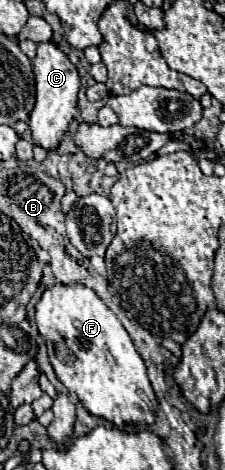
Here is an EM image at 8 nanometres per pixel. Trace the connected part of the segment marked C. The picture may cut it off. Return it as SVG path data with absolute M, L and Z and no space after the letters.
M51 41L37 45L37 55L33 59L33 73L35 73L35 109L29 119L29 127L33 133L33 141L45 149L55 149L63 139L69 123L75 119L77 111L77 93L81 87L77 67L69 61L69 57Z

